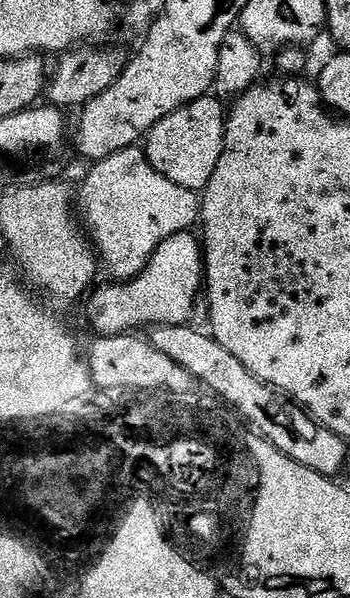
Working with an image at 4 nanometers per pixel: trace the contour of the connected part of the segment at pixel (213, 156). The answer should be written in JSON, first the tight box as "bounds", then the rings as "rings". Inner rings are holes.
{"bounds":[143,94,227,192],"rings":[[[210,94],[191,101],[155,125],[147,134],[143,151],[155,171],[183,188],[201,192],[212,179],[224,151],[227,110]]]}

